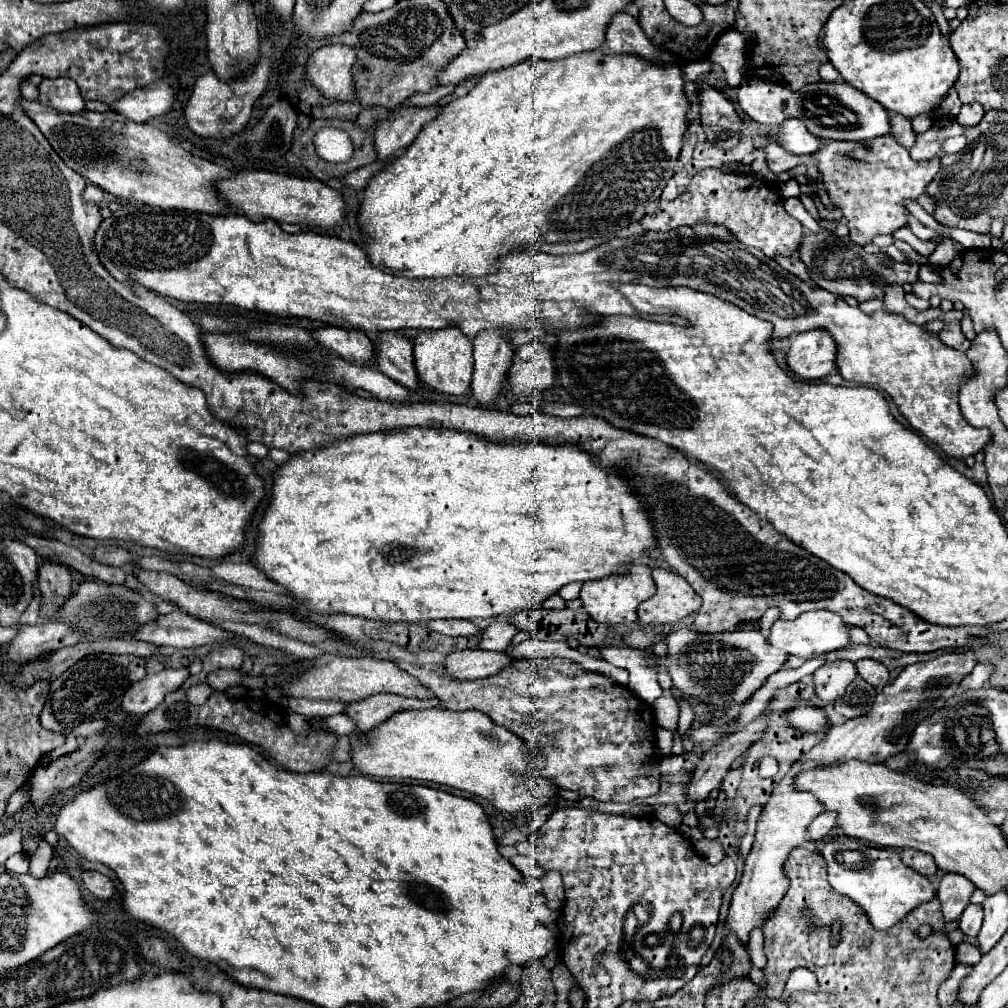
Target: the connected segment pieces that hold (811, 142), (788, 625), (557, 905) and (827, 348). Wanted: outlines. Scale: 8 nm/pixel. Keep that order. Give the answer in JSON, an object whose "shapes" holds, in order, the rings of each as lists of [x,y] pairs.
{"shapes":[[[[787,117],[777,127],[777,137],[779,137],[779,145],[793,155],[809,155],[823,145],[823,139],[809,135],[805,125],[801,125],[801,121],[791,117]]],[[[817,609],[817,611],[805,611],[801,613],[797,619],[793,621],[775,621],[771,635],[769,635],[769,643],[775,645],[777,649],[803,657],[803,659],[813,659],[813,657],[821,657],[821,655],[829,655],[829,653],[837,653],[839,649],[849,647],[851,635],[849,635],[849,627],[845,625],[845,621],[841,617],[837,617],[835,613],[829,613],[825,609]]],[[[557,871],[553,873],[545,873],[541,879],[541,887],[543,893],[547,897],[547,907],[553,911],[559,911],[563,905],[563,883],[561,883],[561,875]]],[[[825,329],[799,333],[787,351],[791,371],[805,379],[821,379],[829,375],[835,369],[835,359],[837,345]]]]}

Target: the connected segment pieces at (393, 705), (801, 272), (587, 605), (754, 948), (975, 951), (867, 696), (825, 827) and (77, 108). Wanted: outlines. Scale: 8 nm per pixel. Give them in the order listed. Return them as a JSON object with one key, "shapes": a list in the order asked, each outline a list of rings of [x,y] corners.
{"shapes":[[[[381,693],[377,697],[369,697],[369,701],[349,703],[349,709],[345,709],[345,713],[349,717],[353,717],[353,721],[357,721],[357,725],[361,725],[361,731],[369,733],[395,713],[401,713],[407,709],[437,707],[439,703],[441,703],[439,699],[421,701],[421,699],[407,699],[407,697],[399,697],[399,695]]],[[[795,253],[795,255],[791,255],[791,257],[775,257],[777,259],[777,263],[785,269],[785,271],[789,271],[789,273],[793,273],[795,277],[799,277],[799,279],[803,279],[805,283],[809,283],[811,287],[817,287],[817,283],[809,277],[809,273],[807,273],[807,267],[803,265],[803,261],[801,261],[801,257]]],[[[629,563],[627,569],[623,569],[623,573],[583,583],[579,599],[583,603],[583,609],[597,623],[619,625],[619,623],[635,623],[637,621],[639,603],[649,599],[653,593],[655,593],[655,585],[653,585],[653,579],[651,579],[651,569],[647,565],[639,565],[639,563],[631,565]]],[[[755,927],[751,931],[751,941],[747,945],[747,953],[753,961],[753,965],[757,965],[759,969],[765,967],[765,953],[763,953],[763,931],[761,927]]],[[[959,943],[955,947],[955,953],[957,953],[957,963],[977,963],[983,957],[979,947],[971,943]]],[[[855,677],[855,681],[849,683],[849,689],[845,689],[845,695],[839,697],[833,703],[833,707],[841,717],[853,719],[857,715],[869,713],[873,701],[875,701],[875,695],[877,695],[877,691],[867,681],[863,681],[861,677]]],[[[821,813],[809,827],[807,827],[807,835],[811,837],[811,841],[821,841],[823,835],[829,833],[829,829],[835,827],[833,825],[833,813]]],[[[61,77],[61,79],[43,79],[39,85],[39,101],[45,107],[57,109],[57,113],[81,113],[85,109],[85,99],[79,93],[75,81]]]]}

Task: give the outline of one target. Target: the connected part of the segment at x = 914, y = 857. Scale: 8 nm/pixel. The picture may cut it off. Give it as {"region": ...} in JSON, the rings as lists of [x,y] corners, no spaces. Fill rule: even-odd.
{"region":[[[905,849],[905,851],[901,853],[901,861],[903,861],[907,867],[915,869],[917,873],[921,873],[921,875],[925,875],[925,877],[929,877],[929,875],[933,875],[933,873],[937,871],[937,865],[935,865],[933,857],[925,855],[925,853],[921,853],[921,851]]]}

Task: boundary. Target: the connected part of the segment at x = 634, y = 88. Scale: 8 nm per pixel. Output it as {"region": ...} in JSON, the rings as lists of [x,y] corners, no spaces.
{"region":[[[601,49],[575,53],[567,59],[557,61],[533,61],[525,59],[517,65],[505,67],[501,71],[489,71],[479,77],[477,85],[465,95],[441,109],[441,113],[423,125],[417,139],[409,149],[389,163],[379,175],[375,175],[365,189],[365,199],[361,201],[359,221],[363,233],[363,249],[367,257],[377,267],[389,267],[401,271],[405,277],[449,277],[449,275],[469,275],[481,277],[497,269],[497,263],[503,255],[513,251],[523,243],[559,243],[559,241],[579,241],[585,237],[611,237],[621,227],[637,223],[659,199],[665,189],[667,179],[673,175],[675,161],[683,147],[683,137],[689,129],[689,99],[683,91],[685,77],[683,65],[677,61],[645,61],[633,53],[609,55]]]}

